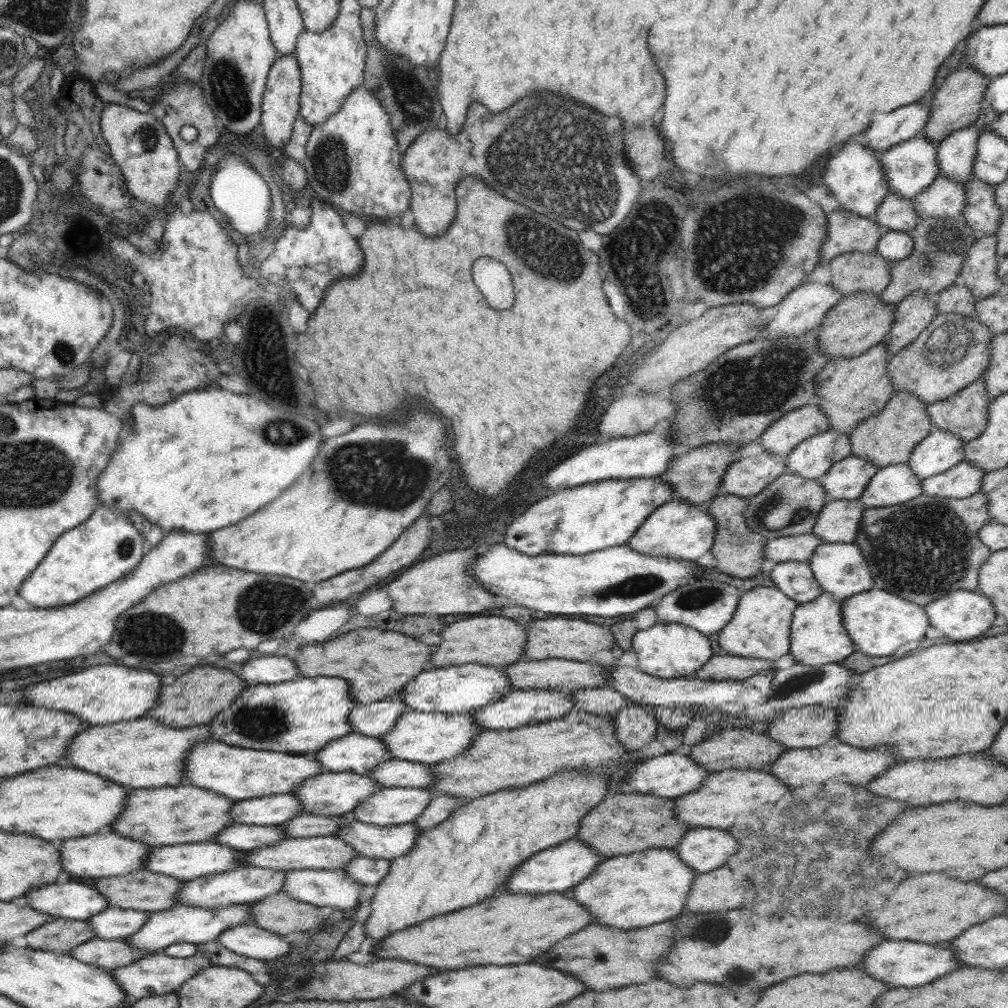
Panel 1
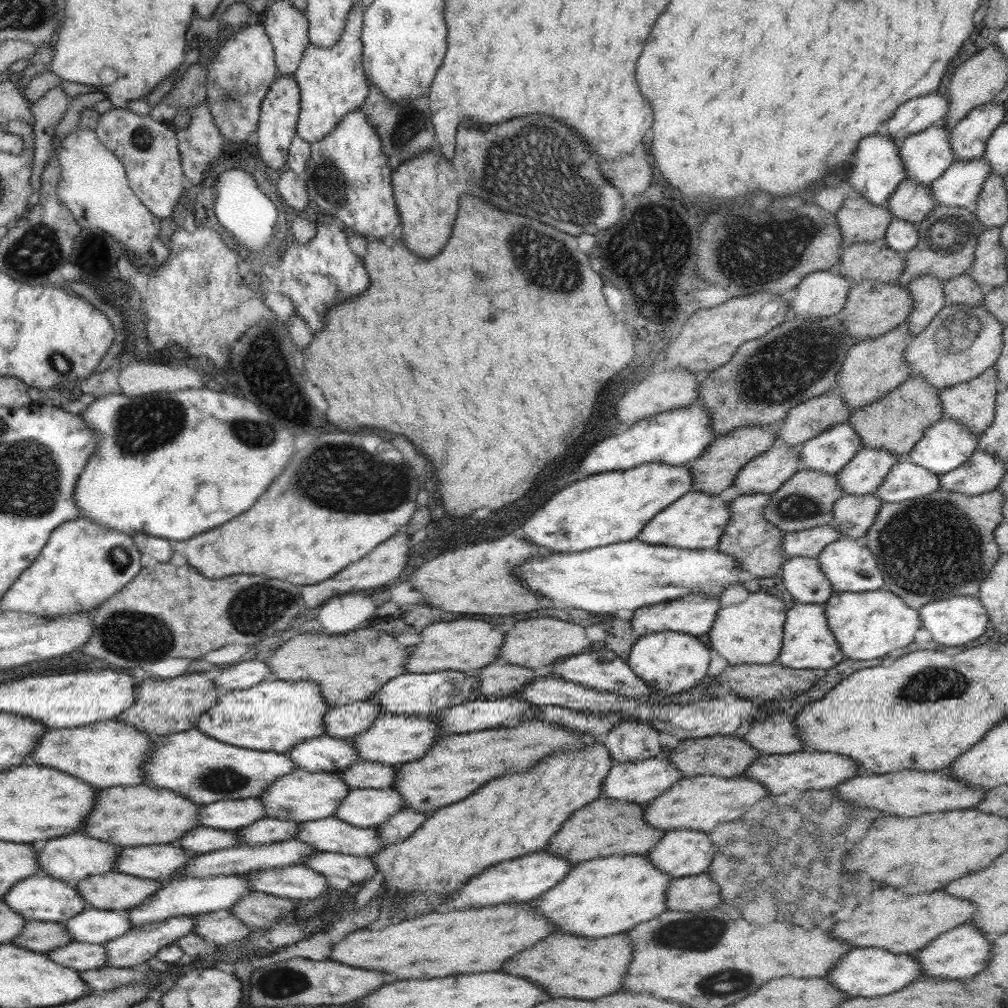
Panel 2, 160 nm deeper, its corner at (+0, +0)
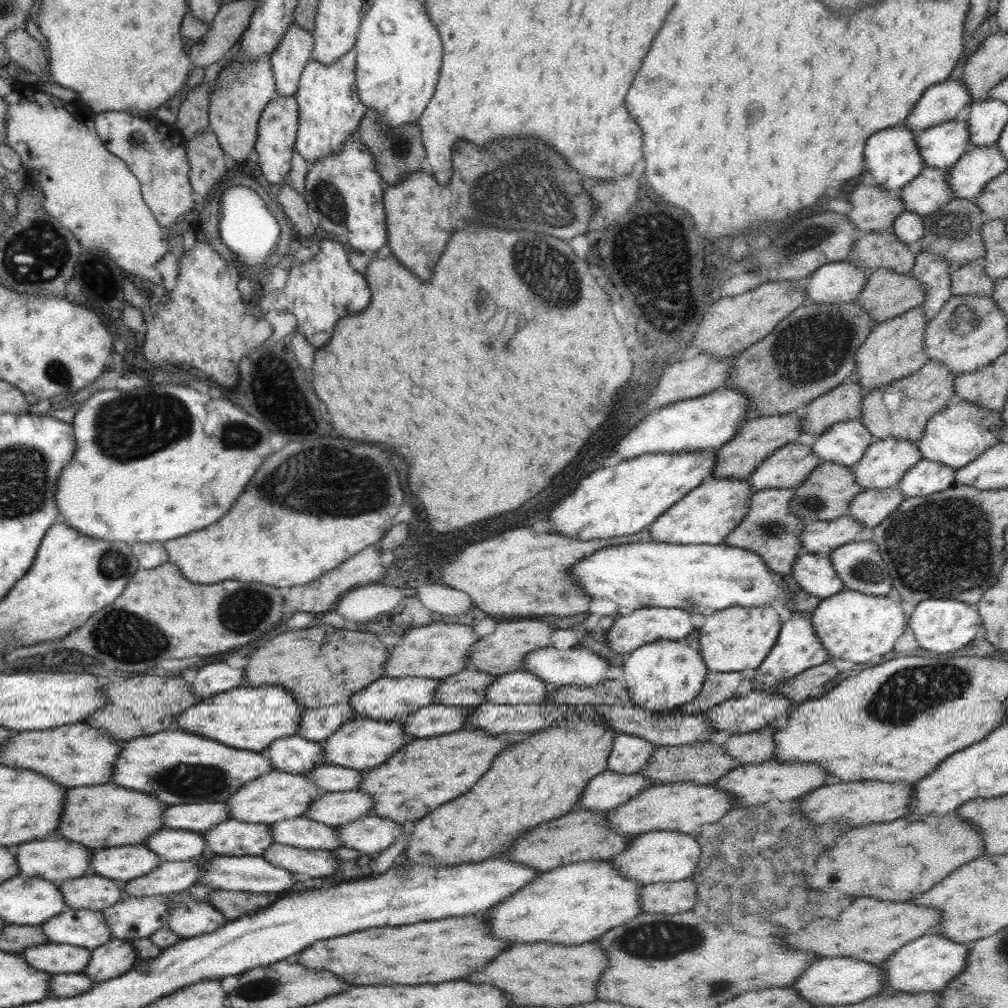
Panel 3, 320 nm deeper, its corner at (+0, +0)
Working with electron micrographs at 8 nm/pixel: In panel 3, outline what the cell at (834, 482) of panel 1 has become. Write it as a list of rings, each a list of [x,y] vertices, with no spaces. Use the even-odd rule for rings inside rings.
[[[875,439],[852,468],[853,475],[863,490],[897,487],[904,473],[922,458],[911,440]]]

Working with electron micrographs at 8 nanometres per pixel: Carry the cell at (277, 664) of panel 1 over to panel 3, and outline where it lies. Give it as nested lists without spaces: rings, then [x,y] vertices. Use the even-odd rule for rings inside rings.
[[[226,662],[208,664],[196,672],[196,678],[189,686],[195,696],[207,700],[219,692],[242,686],[244,675],[244,669],[231,668]]]

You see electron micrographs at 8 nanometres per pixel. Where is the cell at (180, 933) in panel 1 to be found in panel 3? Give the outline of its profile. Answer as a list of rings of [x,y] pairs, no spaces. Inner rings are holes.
[[[112,937],[107,943],[91,949],[91,959],[83,973],[96,983],[123,975],[138,960],[133,940]]]

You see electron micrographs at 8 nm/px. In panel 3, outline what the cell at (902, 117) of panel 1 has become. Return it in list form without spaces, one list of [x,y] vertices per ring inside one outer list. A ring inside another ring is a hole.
[[[948,78],[928,87],[903,126],[916,134],[938,124],[953,121],[973,98],[961,80]]]

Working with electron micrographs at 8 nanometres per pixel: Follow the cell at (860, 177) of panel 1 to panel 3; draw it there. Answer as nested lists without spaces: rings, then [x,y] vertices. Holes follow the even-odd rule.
[[[893,125],[882,132],[876,132],[868,138],[864,148],[865,173],[874,176],[876,184],[889,192],[890,196],[900,197],[904,186],[926,167],[924,159],[918,152],[915,135],[903,125]]]

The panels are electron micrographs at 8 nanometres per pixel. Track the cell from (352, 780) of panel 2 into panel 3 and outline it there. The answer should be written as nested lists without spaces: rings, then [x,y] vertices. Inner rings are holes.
[[[320,765],[303,775],[324,793],[357,790],[364,770],[343,766]]]

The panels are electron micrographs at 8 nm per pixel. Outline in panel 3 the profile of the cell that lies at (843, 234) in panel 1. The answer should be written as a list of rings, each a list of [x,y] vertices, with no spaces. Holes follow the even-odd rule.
[[[858,185],[849,194],[848,201],[852,210],[846,216],[858,232],[889,232],[894,219],[906,210],[900,197],[890,196],[878,185]]]

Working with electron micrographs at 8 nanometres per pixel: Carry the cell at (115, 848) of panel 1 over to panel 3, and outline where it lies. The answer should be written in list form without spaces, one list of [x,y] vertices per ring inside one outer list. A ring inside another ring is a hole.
[[[53,836],[19,844],[15,859],[19,866],[19,872],[23,877],[36,876],[36,878],[48,880],[52,883],[59,883],[64,880],[72,880],[80,878],[82,875],[91,874],[90,868],[93,852],[94,849],[88,848],[83,844],[66,840],[63,837]]]

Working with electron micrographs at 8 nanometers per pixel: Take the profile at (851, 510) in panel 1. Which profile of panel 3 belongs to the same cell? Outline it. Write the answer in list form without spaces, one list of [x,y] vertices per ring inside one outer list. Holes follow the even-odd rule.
[[[897,487],[885,489],[866,489],[857,494],[846,515],[858,520],[863,528],[878,526],[905,497]]]

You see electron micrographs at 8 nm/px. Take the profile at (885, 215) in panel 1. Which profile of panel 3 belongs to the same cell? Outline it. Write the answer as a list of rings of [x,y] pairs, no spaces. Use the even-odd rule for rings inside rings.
[[[926,166],[920,175],[906,184],[900,196],[906,210],[923,217],[948,204],[954,196],[953,190],[948,186],[946,172],[947,170]]]

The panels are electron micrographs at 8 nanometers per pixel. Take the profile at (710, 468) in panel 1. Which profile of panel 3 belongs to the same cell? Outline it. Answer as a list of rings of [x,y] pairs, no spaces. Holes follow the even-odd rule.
[[[792,413],[744,420],[736,436],[716,450],[715,467],[711,475],[725,479],[748,480],[758,465],[762,464],[776,449],[793,442],[797,436],[803,434],[801,419],[796,413]]]

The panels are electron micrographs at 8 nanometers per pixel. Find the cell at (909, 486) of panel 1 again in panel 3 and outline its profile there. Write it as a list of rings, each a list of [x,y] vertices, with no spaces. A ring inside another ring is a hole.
[[[922,458],[904,473],[897,488],[904,497],[931,495],[950,488],[955,482],[956,471]]]

